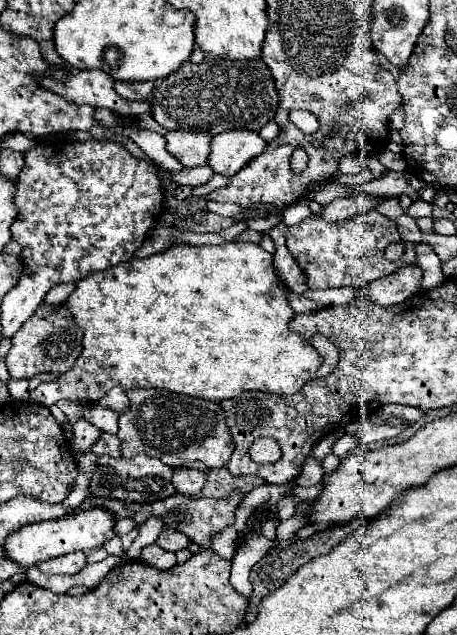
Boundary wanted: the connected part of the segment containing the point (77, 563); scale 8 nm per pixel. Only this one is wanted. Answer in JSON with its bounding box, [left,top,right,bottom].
[36,553,86,575]

